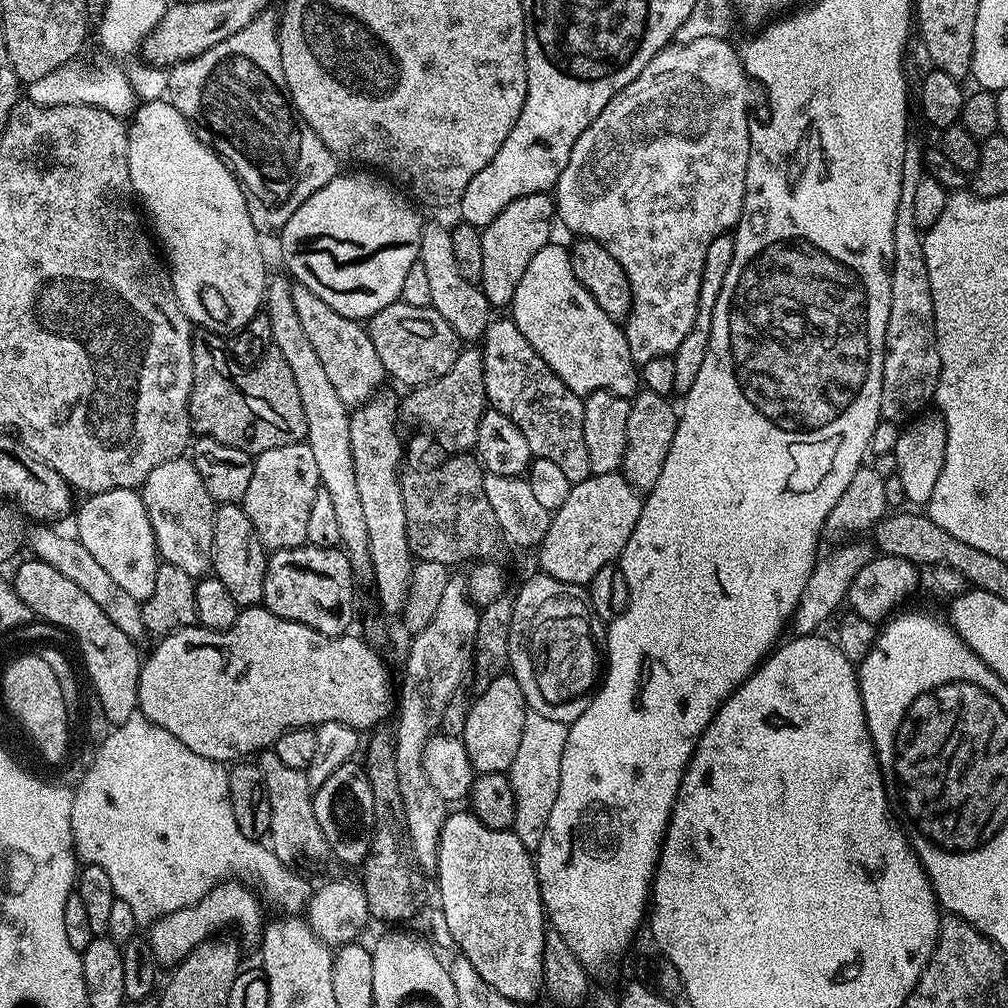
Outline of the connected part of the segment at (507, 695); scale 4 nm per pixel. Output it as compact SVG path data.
M510 674L494 677L486 692L473 699L470 714L466 714L466 730L462 739L466 754L470 754L470 762L477 773L507 773L514 762L514 754L518 754L522 726L526 726L526 714L529 711L518 682Z

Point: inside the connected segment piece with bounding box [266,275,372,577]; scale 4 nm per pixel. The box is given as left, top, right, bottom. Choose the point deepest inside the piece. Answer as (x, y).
(328, 436)

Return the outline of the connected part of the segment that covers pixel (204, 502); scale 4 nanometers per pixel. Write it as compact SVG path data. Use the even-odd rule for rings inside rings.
M181 458L154 466L142 485L146 514L154 526L156 551L160 559L170 566L186 570L194 578L203 578L212 570L214 546L214 514L217 505L202 486L202 474L192 465L191 459Z

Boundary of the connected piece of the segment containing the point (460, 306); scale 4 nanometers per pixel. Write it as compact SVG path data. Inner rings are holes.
M425 223L420 229L420 258L418 261L426 270L430 286L430 306L460 336L461 341L476 342L488 329L490 305L484 296L484 291L477 285L462 278L462 270L458 270L458 262L454 258L454 242L452 233L440 224ZM489 312L489 313L488 313Z

